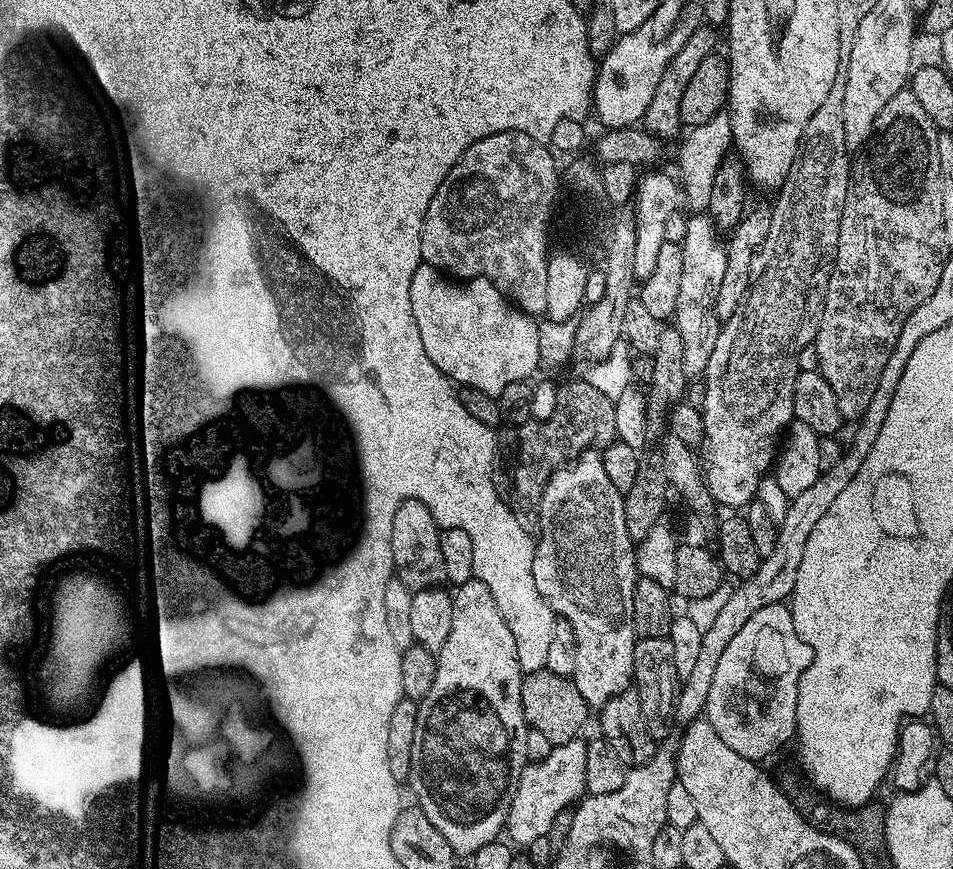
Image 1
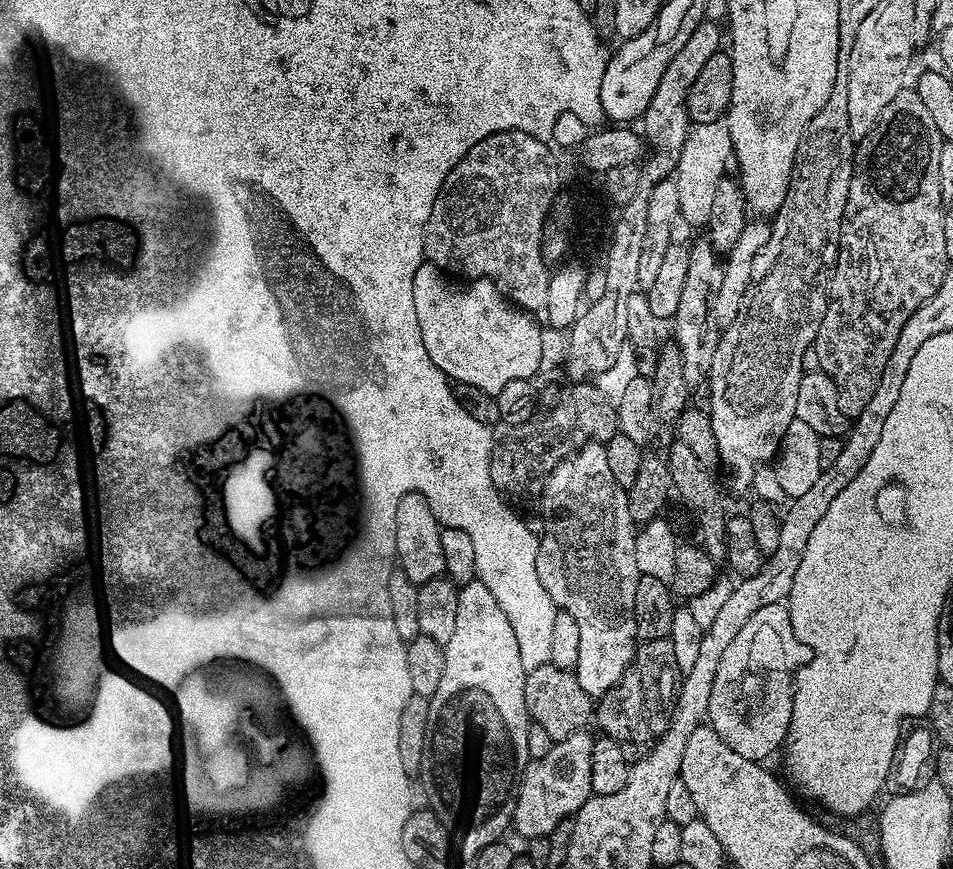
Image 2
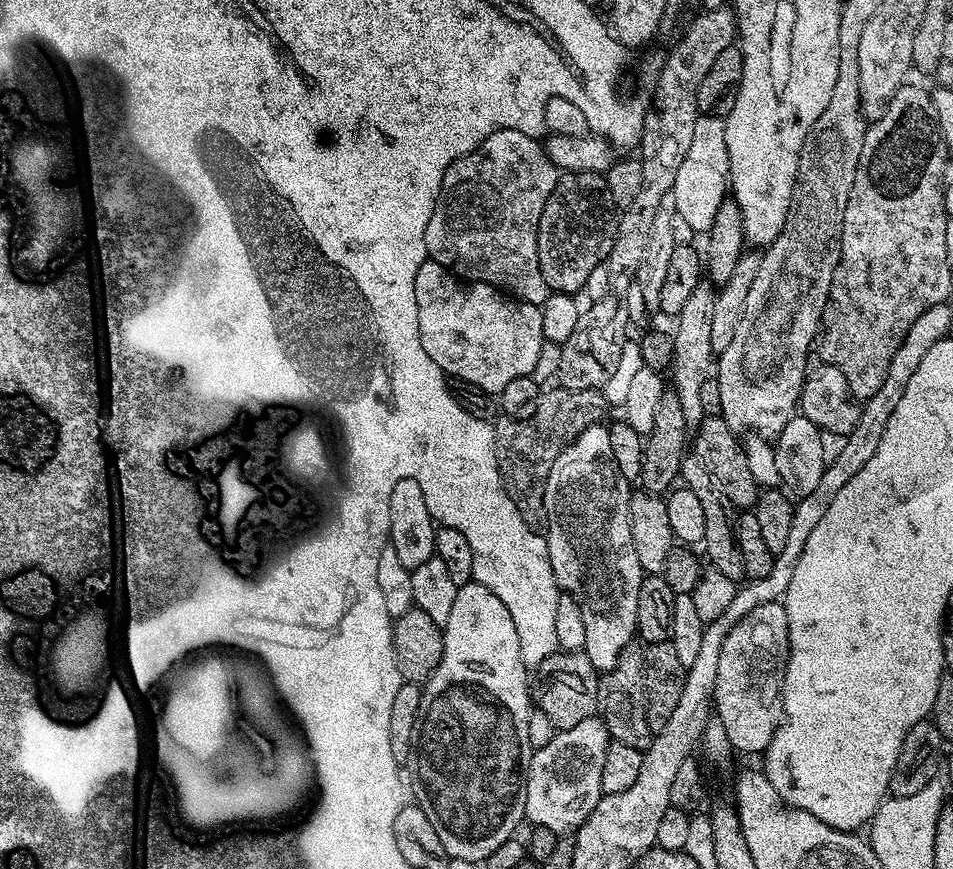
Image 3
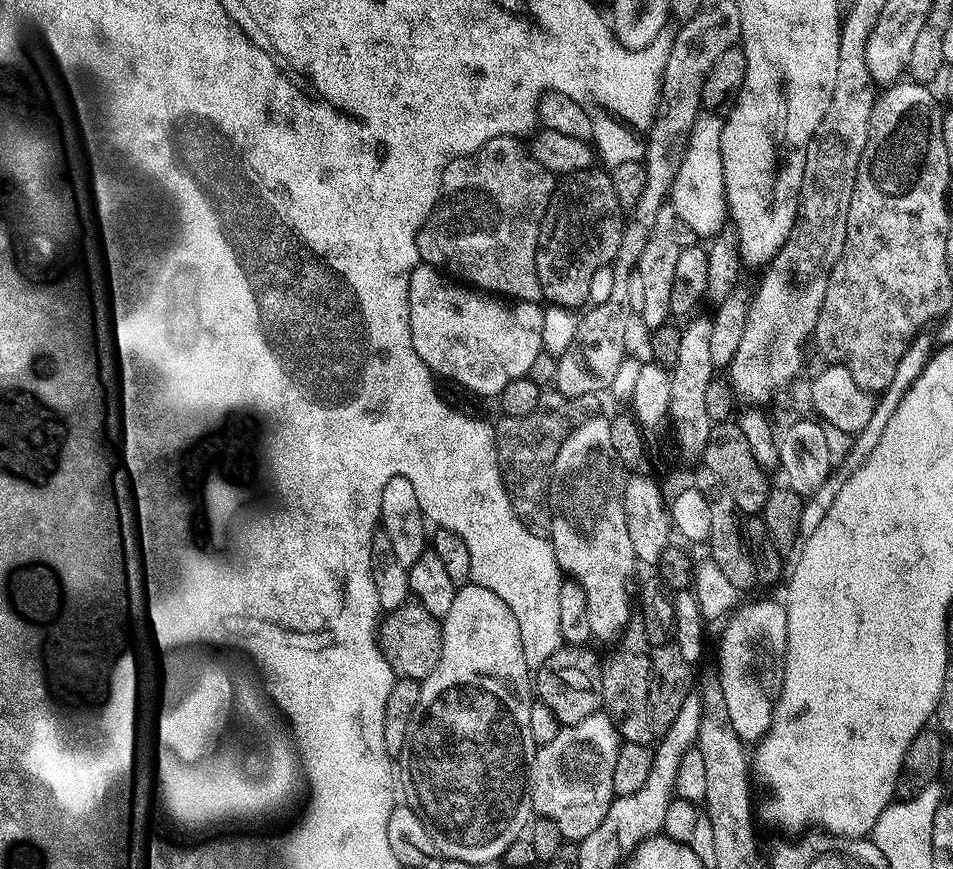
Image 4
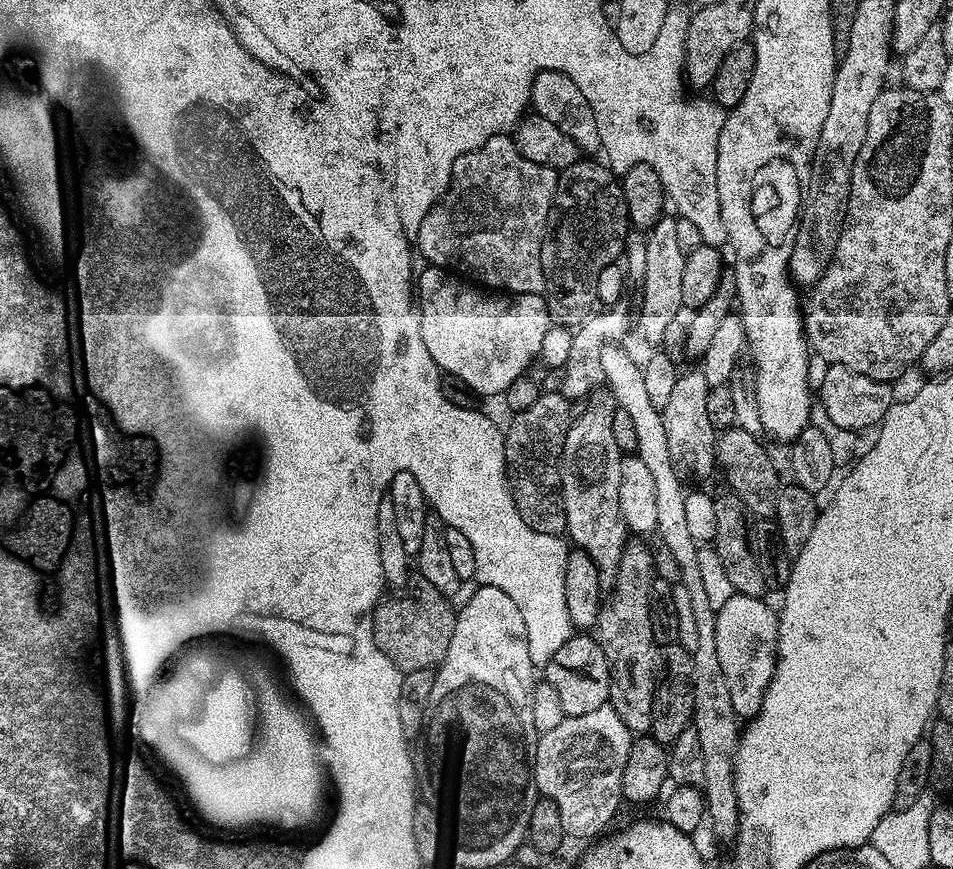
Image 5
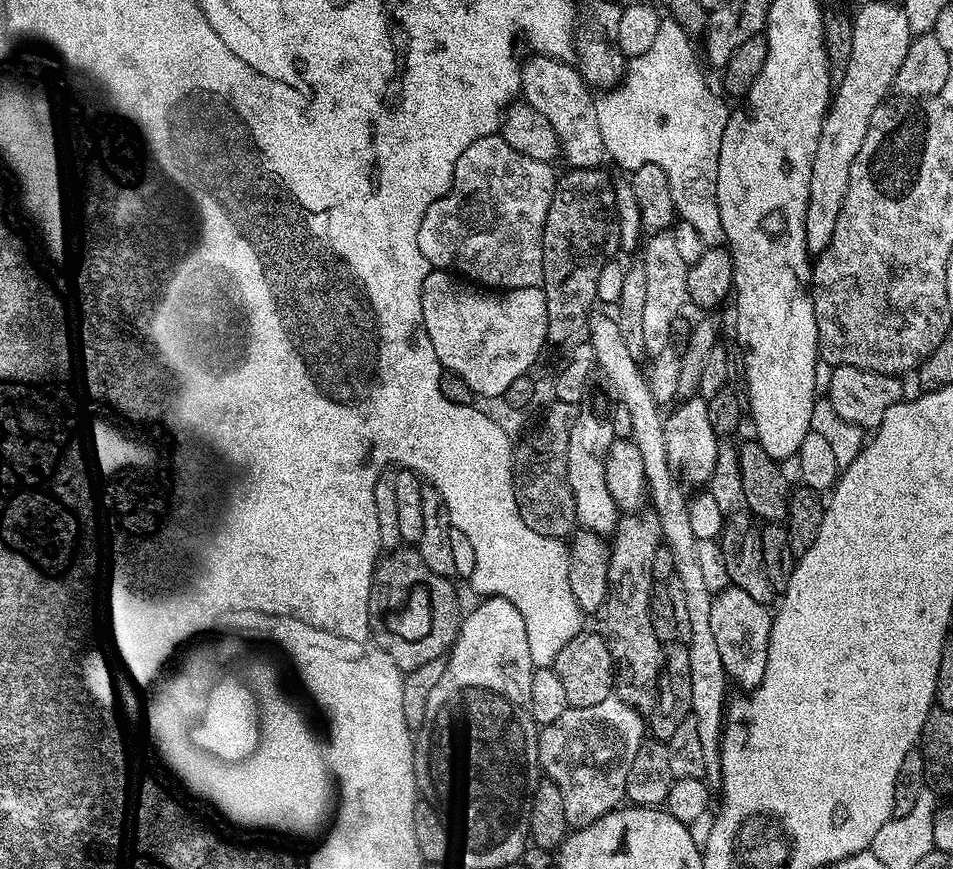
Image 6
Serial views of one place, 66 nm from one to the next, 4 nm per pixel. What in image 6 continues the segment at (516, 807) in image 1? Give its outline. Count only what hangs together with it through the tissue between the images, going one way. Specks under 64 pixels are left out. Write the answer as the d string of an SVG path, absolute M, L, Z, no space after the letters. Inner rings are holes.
M613 694L598 706L570 706L539 731L543 775L560 788L569 825L590 824L621 807L630 762L634 762L638 746L646 738L646 720L641 713Z

